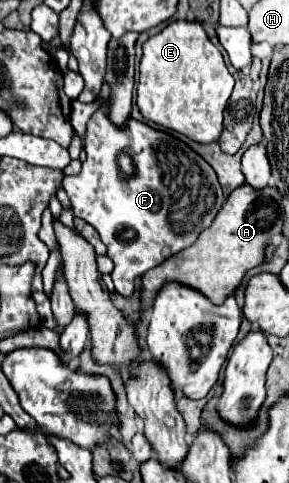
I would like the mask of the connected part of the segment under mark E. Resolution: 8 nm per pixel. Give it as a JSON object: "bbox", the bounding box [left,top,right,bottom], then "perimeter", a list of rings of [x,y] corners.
{"bbox":[136,21,234,143],"perimeter":[[[188,21],[170,23],[164,31],[160,31],[158,35],[150,37],[144,43],[144,55],[140,61],[140,81],[136,89],[136,105],[144,119],[154,121],[176,133],[182,133],[196,143],[214,143],[220,139],[220,133],[224,129],[222,113],[232,93],[232,87],[234,77],[228,73],[220,51],[210,43],[200,23],[188,23]]]}

